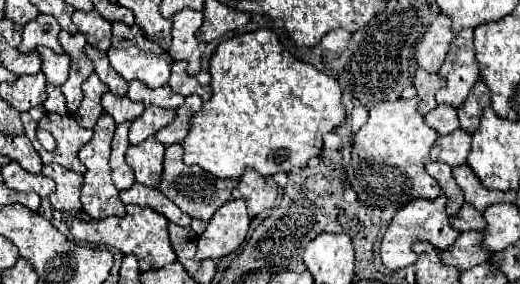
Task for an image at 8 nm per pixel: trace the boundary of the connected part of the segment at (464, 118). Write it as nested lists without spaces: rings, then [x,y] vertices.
[[[459,108],[459,122],[461,122],[461,130],[465,130],[467,134],[473,134],[479,126],[479,118],[469,118],[463,108]]]

